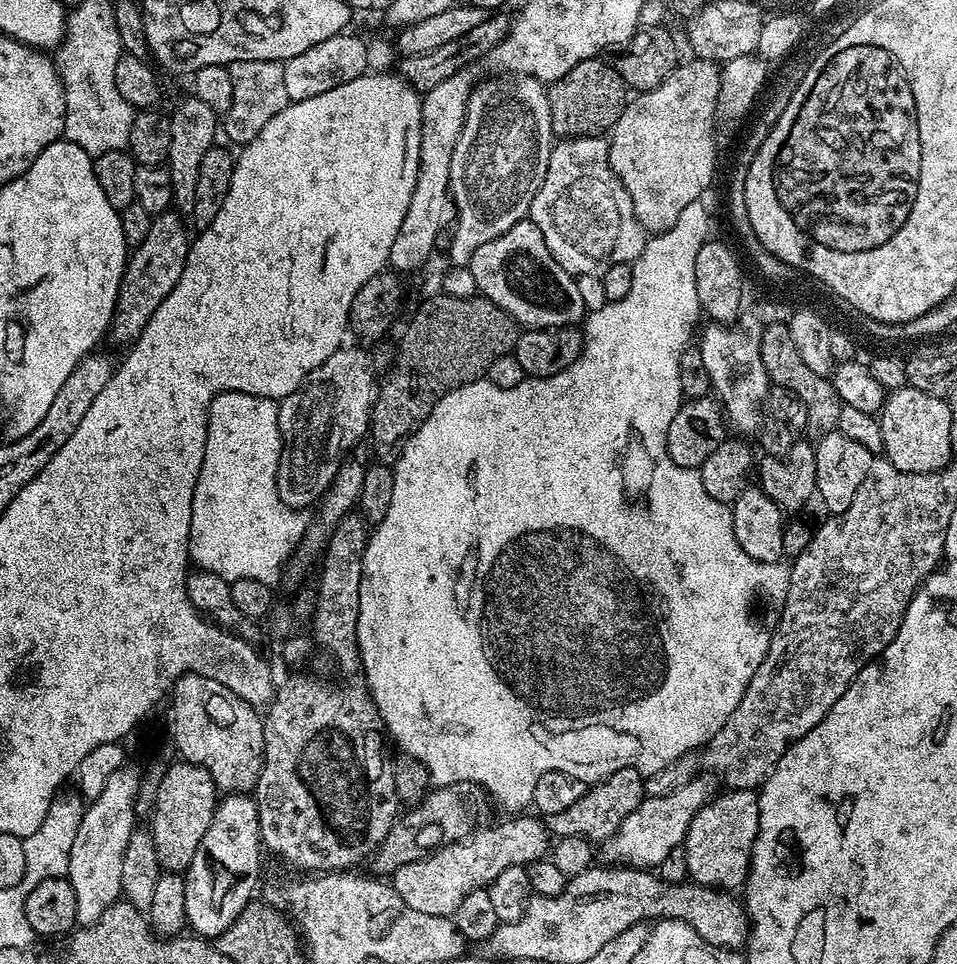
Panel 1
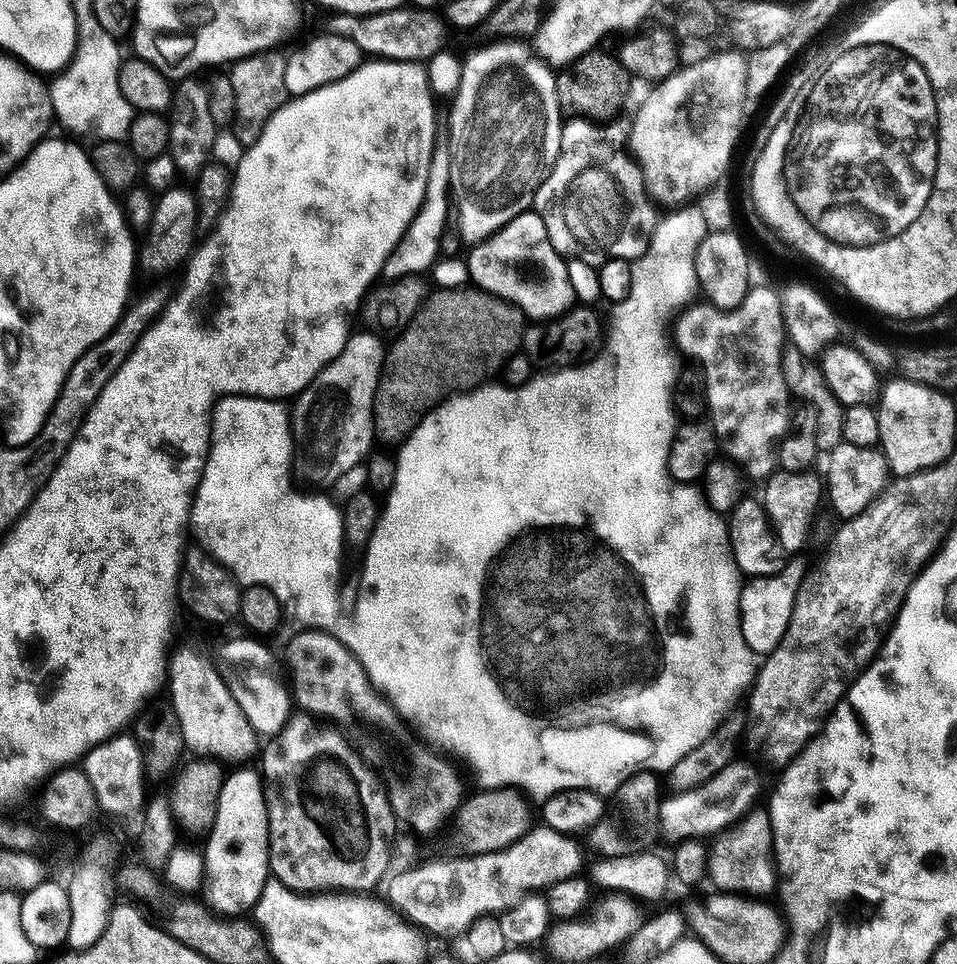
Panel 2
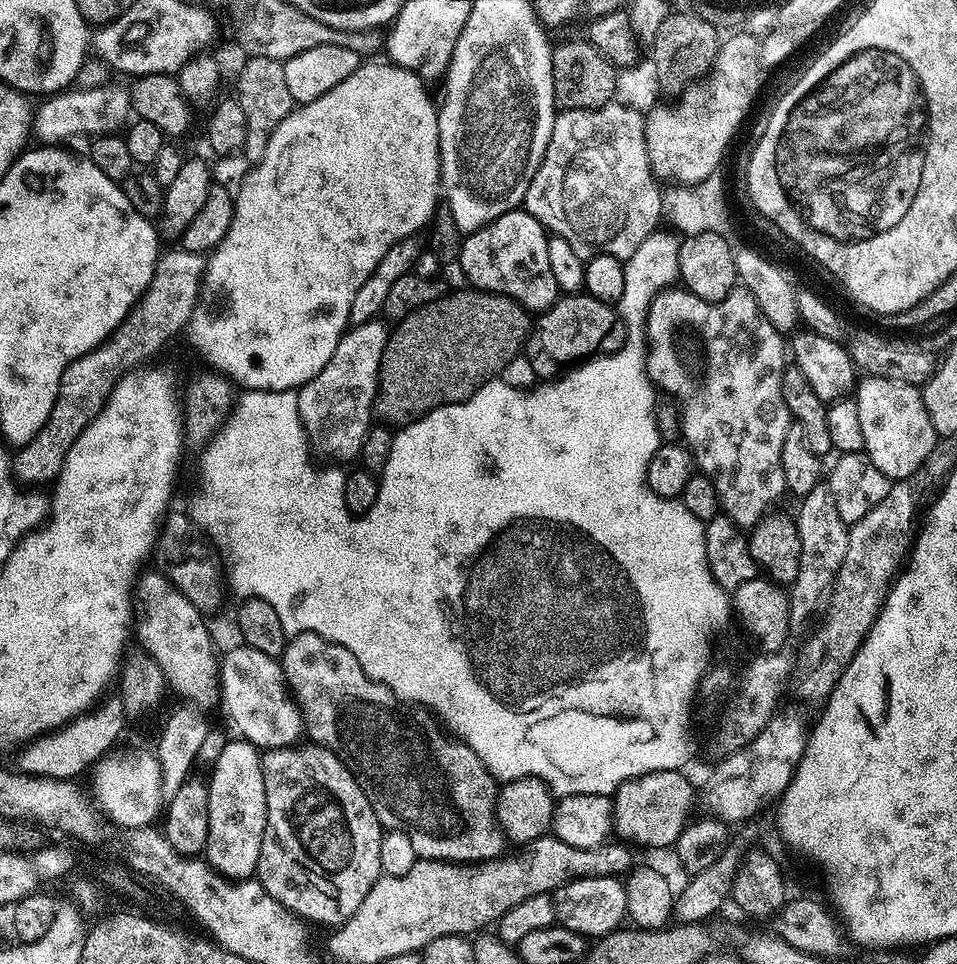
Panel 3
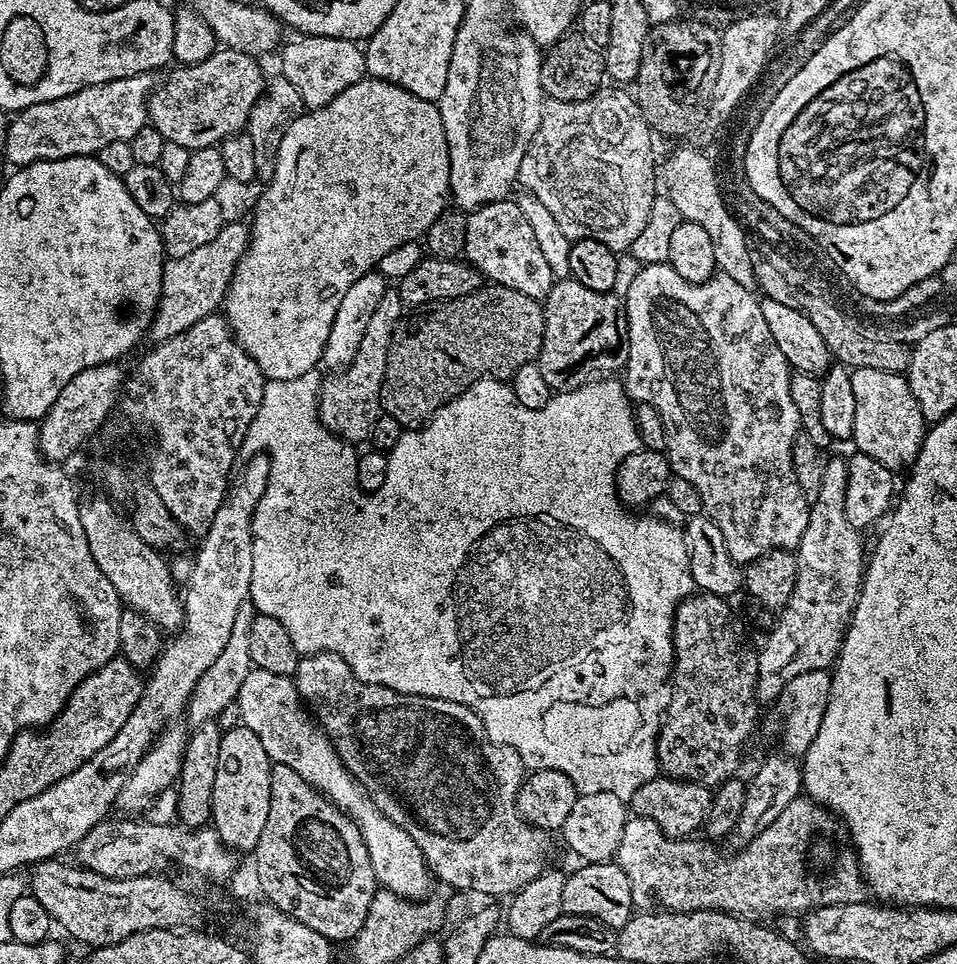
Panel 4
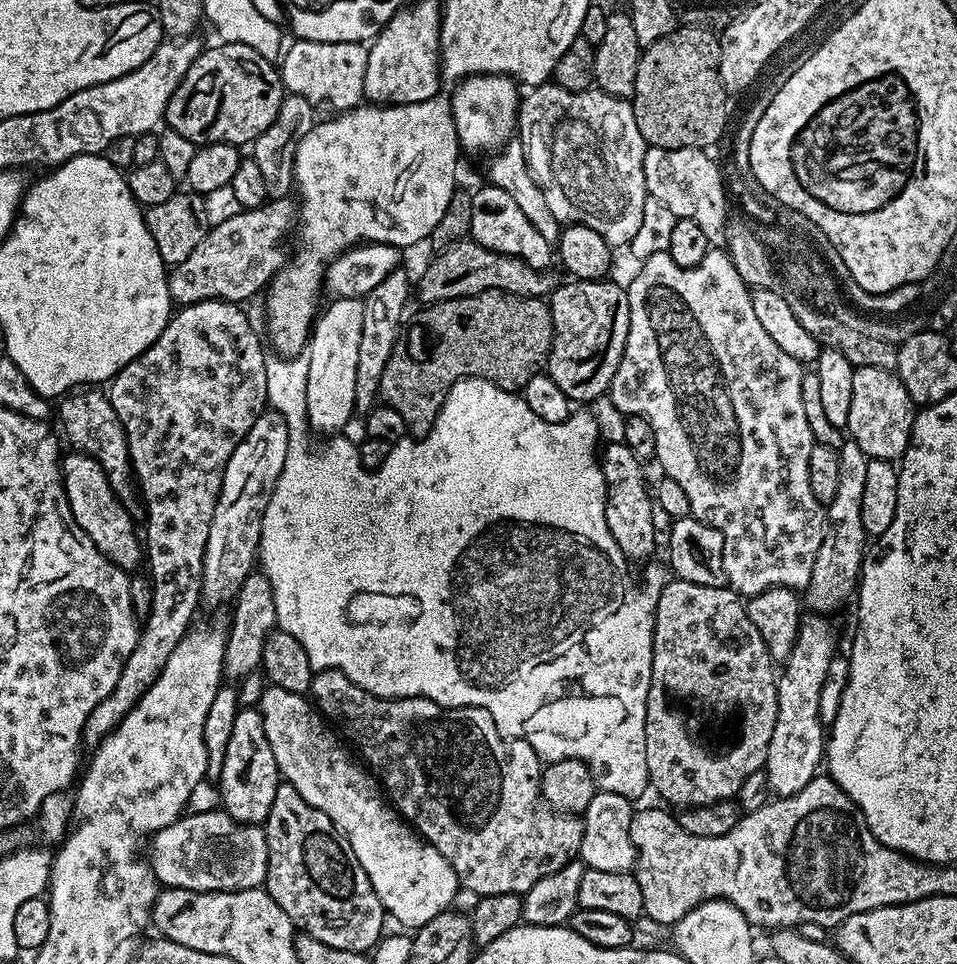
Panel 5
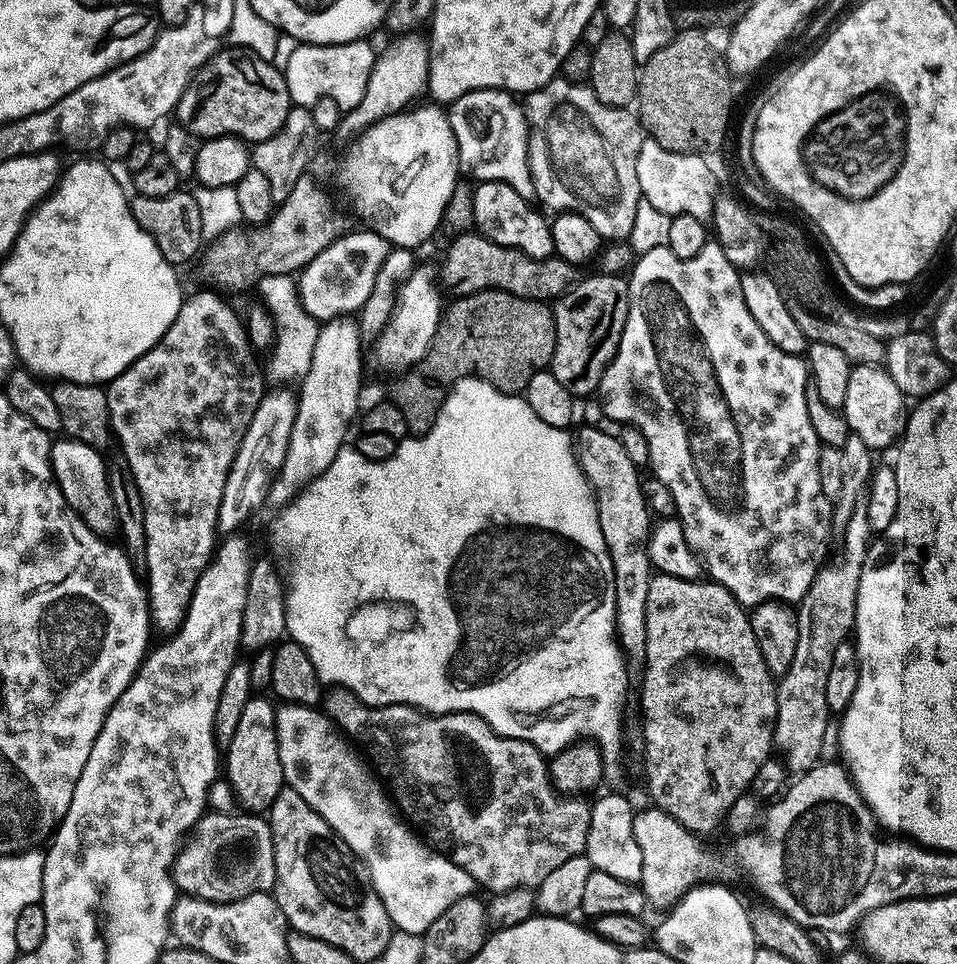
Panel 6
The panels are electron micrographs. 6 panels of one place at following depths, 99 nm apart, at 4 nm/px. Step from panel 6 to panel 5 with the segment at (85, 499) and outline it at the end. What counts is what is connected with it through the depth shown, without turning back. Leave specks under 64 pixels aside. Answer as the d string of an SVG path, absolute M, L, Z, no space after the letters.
M69 451L62 460L62 475L66 498L74 514L74 522L86 530L90 542L98 546L100 553L110 562L114 562L123 572L135 573L145 563L146 552L142 540L136 537L134 517L116 499L114 490L108 481L108 474L84 452Z

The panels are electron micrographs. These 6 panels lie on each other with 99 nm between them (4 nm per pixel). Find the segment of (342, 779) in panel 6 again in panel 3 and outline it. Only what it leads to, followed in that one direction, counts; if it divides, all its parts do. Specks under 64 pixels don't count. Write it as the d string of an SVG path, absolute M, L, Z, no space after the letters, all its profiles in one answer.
M233 647L233 652L225 660L223 657L218 672L218 690L228 703L228 716L233 724L231 727L236 727L243 739L261 750L293 747L304 732L304 721L284 682L281 661L277 657L262 654L262 650L239 647Z

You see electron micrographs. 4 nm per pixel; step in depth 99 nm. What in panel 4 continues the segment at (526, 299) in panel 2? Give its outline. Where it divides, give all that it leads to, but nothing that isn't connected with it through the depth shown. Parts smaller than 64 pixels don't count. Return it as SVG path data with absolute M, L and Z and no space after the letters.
M512 198L490 202L481 208L471 209L467 213L467 218L463 259L480 271L480 275L485 281L510 286L510 290L519 290L521 294L526 294L529 298L543 302L550 294L554 277L550 266L546 263L546 257L542 254L542 249L538 247L530 222L526 219L526 214L522 214L519 203Z

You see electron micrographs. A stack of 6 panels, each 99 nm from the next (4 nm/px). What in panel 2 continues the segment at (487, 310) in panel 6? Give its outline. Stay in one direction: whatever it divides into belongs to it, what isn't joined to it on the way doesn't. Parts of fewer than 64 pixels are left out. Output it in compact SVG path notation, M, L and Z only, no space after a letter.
M465 286L462 288L436 288L425 300L424 305L414 314L414 318L410 318L410 322L400 332L395 333L393 344L387 345L384 354L384 365L380 367L380 377L378 378L378 386L374 394L374 406L372 407L372 431L377 441L385 440L386 443L395 445L402 442L411 434L411 432L420 425L420 419L432 409L444 403L449 396L457 395L461 392L470 392L473 388L479 388L482 384L487 384L493 379L492 376L503 369L504 363L510 357L517 355L521 351L522 341L524 338L524 329L526 327L526 317L522 310L518 310L518 306L514 306L510 302L506 302L502 298L498 298L494 294L484 292L481 288L475 286Z

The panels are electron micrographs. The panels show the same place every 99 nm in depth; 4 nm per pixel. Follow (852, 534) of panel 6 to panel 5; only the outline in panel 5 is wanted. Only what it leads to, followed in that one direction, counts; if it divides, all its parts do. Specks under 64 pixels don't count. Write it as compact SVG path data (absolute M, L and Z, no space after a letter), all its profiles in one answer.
M812 614L800 625L800 633L791 656L782 668L776 685L778 694L778 718L774 722L774 734L770 734L770 746L763 771L768 774L768 790L773 797L783 798L798 794L806 782L821 771L826 756L826 728L820 719L820 691L830 662L837 655L836 636L831 624L823 615Z

